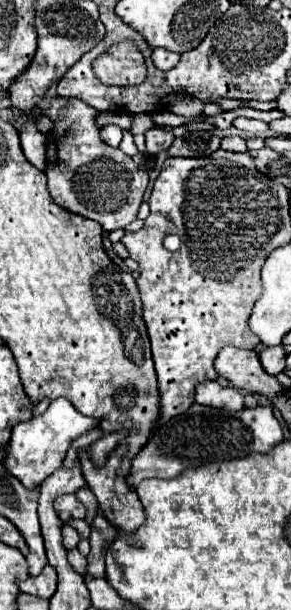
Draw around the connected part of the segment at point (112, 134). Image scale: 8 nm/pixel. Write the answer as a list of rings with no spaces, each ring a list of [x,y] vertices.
[[[107,124],[101,128],[101,140],[107,142],[109,146],[119,146],[121,134],[123,134],[123,130],[119,126],[113,126],[113,124]]]

